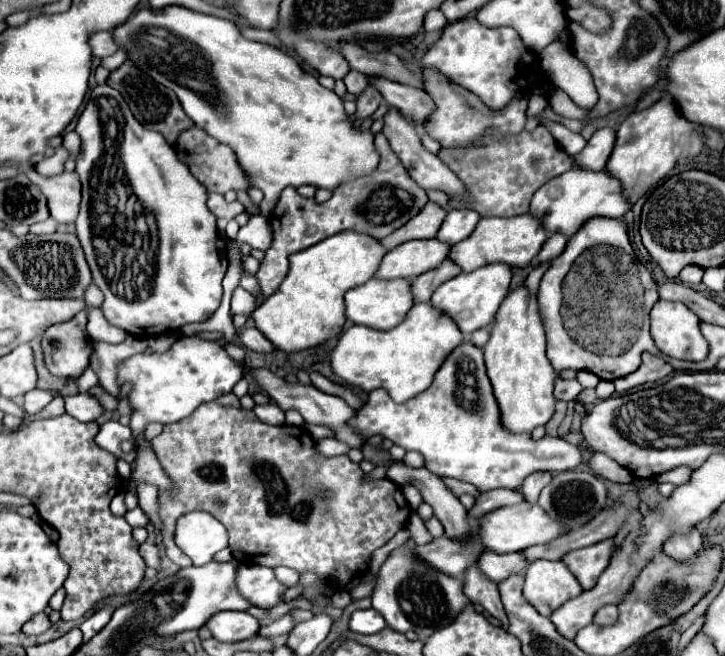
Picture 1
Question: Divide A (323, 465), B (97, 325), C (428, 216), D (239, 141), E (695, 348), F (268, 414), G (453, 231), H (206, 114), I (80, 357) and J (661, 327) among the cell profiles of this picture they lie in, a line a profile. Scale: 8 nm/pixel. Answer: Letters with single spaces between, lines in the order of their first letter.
A
B
C
D H
E J
F
G
I

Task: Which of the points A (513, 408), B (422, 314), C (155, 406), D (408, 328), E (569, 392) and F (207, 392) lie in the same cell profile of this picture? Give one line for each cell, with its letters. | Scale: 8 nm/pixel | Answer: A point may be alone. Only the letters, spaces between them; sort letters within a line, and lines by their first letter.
A
B D
C F
E

